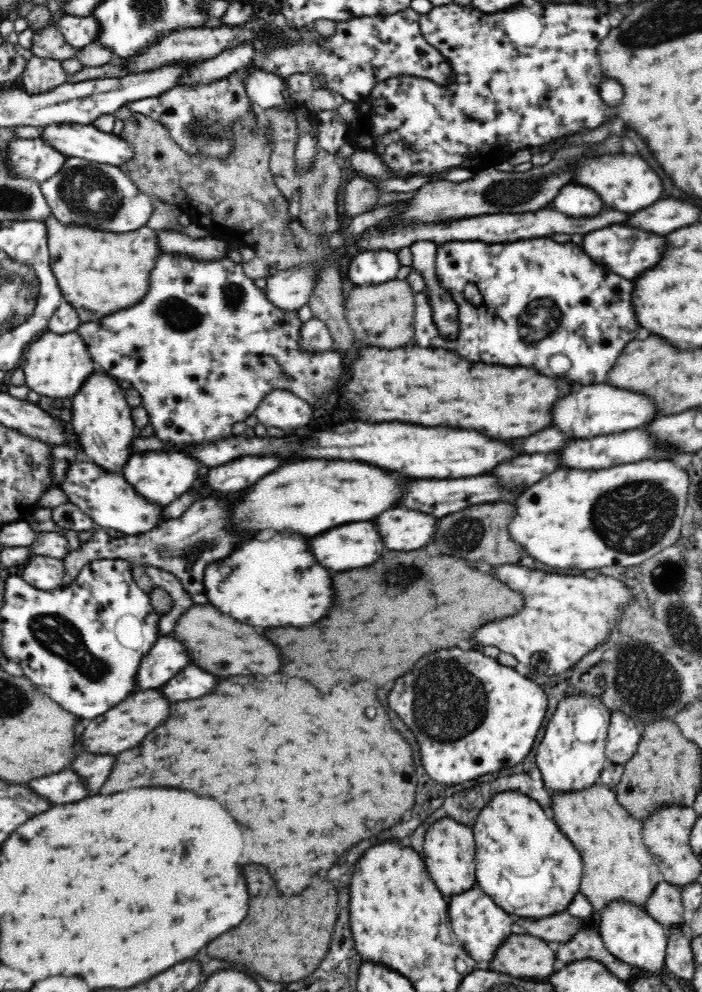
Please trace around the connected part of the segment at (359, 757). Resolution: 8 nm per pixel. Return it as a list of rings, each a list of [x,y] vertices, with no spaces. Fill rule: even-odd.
[[[260,674],[252,676],[252,678],[236,676],[236,678],[226,678],[220,684],[220,690],[216,690],[216,694],[210,694],[210,696],[204,696],[198,700],[178,702],[174,706],[172,718],[164,726],[160,726],[154,734],[144,738],[142,746],[132,748],[118,756],[118,762],[116,762],[112,774],[108,776],[108,782],[102,786],[100,794],[116,794],[126,788],[142,788],[142,786],[176,786],[182,790],[192,790],[196,794],[208,794],[214,800],[218,800],[240,822],[240,826],[244,830],[246,848],[242,854],[242,864],[248,864],[248,862],[264,864],[270,870],[272,878],[276,880],[278,888],[286,896],[306,890],[306,886],[310,884],[310,878],[314,878],[320,870],[330,870],[350,848],[354,848],[362,840],[370,840],[370,838],[378,836],[382,830],[388,830],[388,828],[396,826],[398,822],[402,822],[404,814],[416,806],[418,776],[416,776],[416,764],[414,764],[414,754],[412,754],[410,742],[398,730],[394,730],[392,720],[388,718],[386,708],[376,698],[376,688],[370,682],[360,682],[356,686],[346,684],[346,688],[336,686],[328,694],[328,700],[322,692],[318,696],[314,696],[314,692],[318,692],[318,690],[314,686],[310,686],[308,682],[304,684],[304,690],[302,690],[302,686],[296,690],[296,686],[292,686],[294,682],[296,682],[294,678],[286,678],[286,682],[284,682],[284,674],[274,674],[270,678],[260,676]],[[368,708],[374,708],[372,718],[366,714]]]

